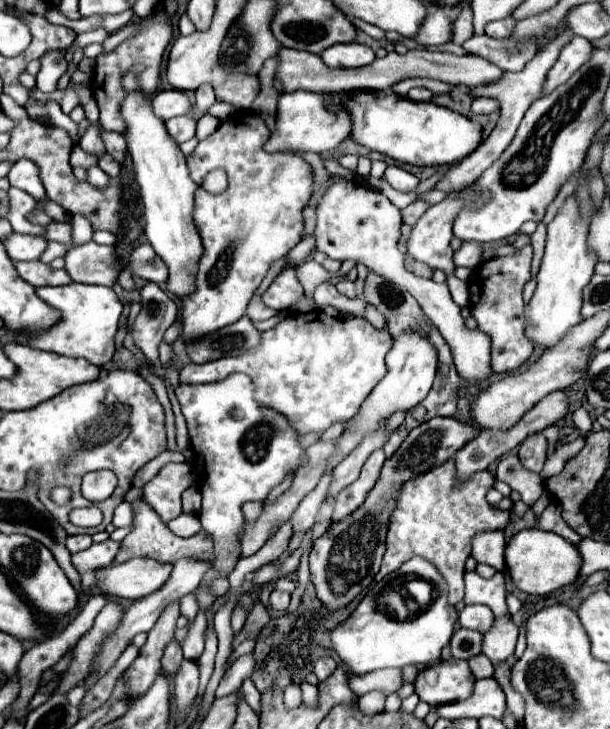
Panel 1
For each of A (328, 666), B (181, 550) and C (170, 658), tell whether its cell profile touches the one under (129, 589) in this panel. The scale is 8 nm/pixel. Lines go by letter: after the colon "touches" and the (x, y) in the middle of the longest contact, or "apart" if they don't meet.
A: apart
B: touches (145, 557)
C: apart

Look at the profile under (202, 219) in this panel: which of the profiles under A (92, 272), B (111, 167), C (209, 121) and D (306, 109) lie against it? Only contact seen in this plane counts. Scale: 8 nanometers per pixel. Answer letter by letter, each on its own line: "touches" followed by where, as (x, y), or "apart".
A: apart
B: apart
C: touches (211, 134)
D: touches (277, 153)

